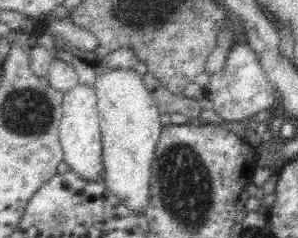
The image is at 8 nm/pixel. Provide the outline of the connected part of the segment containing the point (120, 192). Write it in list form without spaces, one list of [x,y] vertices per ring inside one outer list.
[[[133,67],[106,68],[95,77],[94,88],[100,118],[103,171],[107,189],[135,214],[144,212],[149,202],[151,162],[162,131],[160,110]]]

